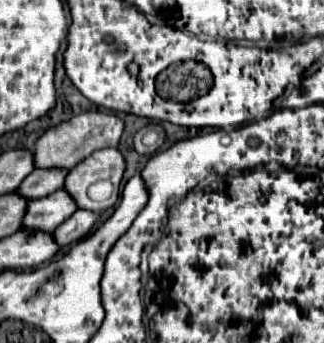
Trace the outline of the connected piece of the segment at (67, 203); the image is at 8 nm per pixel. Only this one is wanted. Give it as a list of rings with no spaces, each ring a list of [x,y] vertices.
[[[61,188],[49,196],[29,200],[23,228],[41,228],[45,232],[55,232],[55,228],[63,224],[75,210],[75,200],[69,196],[67,190]]]

